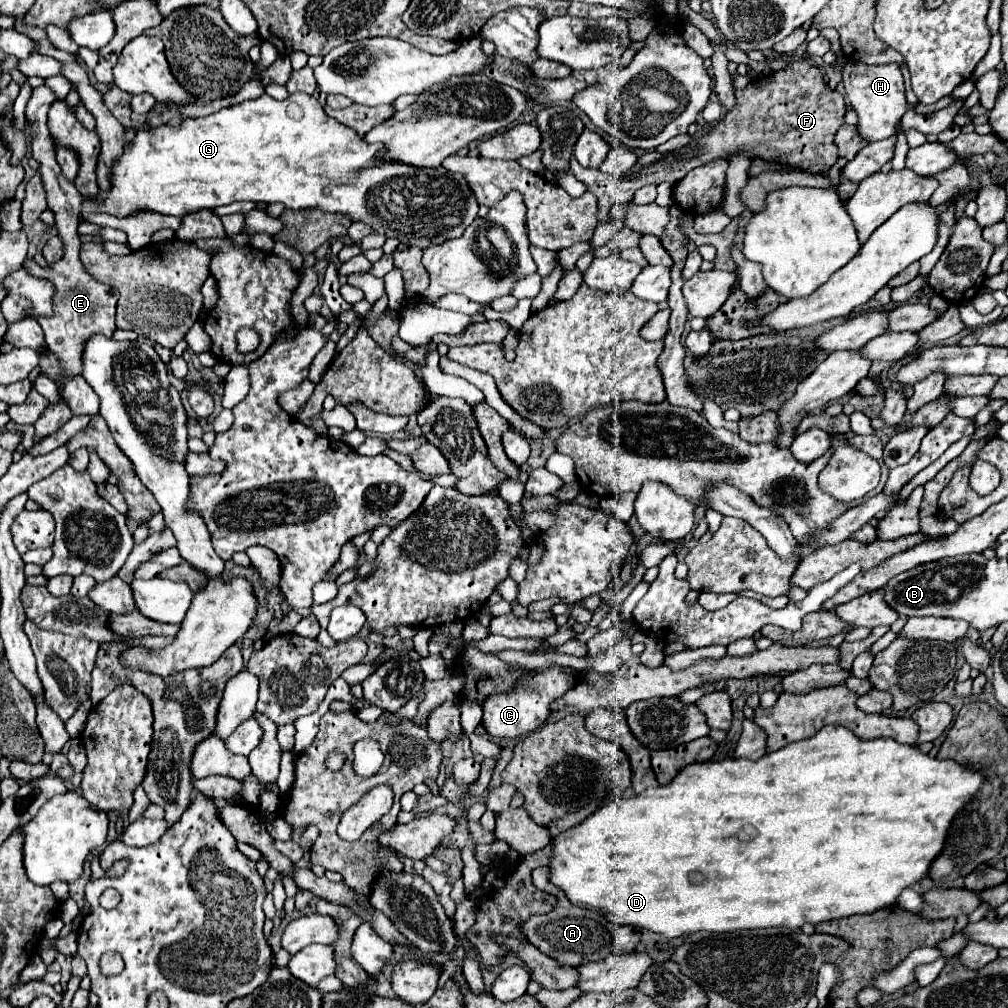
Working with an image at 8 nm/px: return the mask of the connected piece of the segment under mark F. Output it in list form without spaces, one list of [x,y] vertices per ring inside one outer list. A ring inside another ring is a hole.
[[[802,60],[802,62],[792,62],[788,68],[784,70],[778,70],[778,72],[772,72],[770,76],[760,76],[756,80],[750,82],[748,88],[744,90],[738,90],[736,92],[736,108],[732,112],[728,112],[724,116],[724,120],[716,122],[714,126],[714,132],[710,132],[708,136],[700,138],[700,140],[694,140],[692,144],[676,150],[676,152],[668,152],[668,154],[660,154],[656,150],[652,152],[644,152],[640,158],[638,158],[638,164],[622,174],[622,176],[614,176],[614,174],[606,174],[602,170],[590,170],[590,168],[582,168],[578,164],[578,160],[572,155],[570,158],[570,170],[574,172],[574,176],[584,182],[587,190],[592,192],[598,199],[600,204],[600,214],[598,214],[598,220],[604,222],[610,214],[610,206],[614,204],[620,204],[620,202],[626,202],[626,200],[632,200],[634,192],[646,184],[660,184],[660,182],[678,182],[680,178],[684,178],[692,168],[698,168],[698,166],[704,166],[706,162],[712,162],[714,158],[726,158],[728,154],[734,154],[738,150],[746,152],[750,158],[754,156],[760,156],[764,160],[772,160],[772,162],[782,162],[782,164],[788,164],[792,168],[800,168],[800,170],[806,170],[806,172],[812,172],[812,174],[826,174],[828,168],[838,160],[838,150],[836,150],[836,144],[834,144],[834,134],[836,130],[840,128],[840,124],[844,122],[844,100],[838,92],[830,90],[826,84],[824,84],[824,78],[820,74],[820,70],[816,66],[812,66],[810,62]]]

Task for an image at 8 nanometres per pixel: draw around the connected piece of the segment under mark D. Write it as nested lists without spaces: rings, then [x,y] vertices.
[[[824,726],[816,736],[792,742],[778,752],[766,754],[760,760],[728,758],[722,762],[702,762],[690,764],[678,772],[678,776],[668,786],[646,788],[638,796],[614,798],[606,806],[598,808],[578,826],[558,834],[554,842],[554,854],[550,860],[552,876],[550,882],[562,888],[570,902],[576,906],[596,908],[608,916],[614,924],[642,926],[646,930],[658,932],[666,938],[678,938],[698,930],[708,932],[734,932],[734,930],[752,930],[752,928],[802,928],[806,922],[820,924],[834,918],[854,916],[854,914],[872,914],[874,910],[896,904],[898,894],[904,888],[914,886],[930,870],[930,862],[938,858],[938,850],[946,844],[946,834],[954,814],[982,790],[982,774],[950,762],[950,758],[936,758],[918,750],[918,746],[902,746],[892,738],[880,740],[860,740],[850,730],[842,726]]]

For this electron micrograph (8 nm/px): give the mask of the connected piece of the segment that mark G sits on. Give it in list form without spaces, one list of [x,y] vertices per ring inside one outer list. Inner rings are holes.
[[[294,92],[290,94],[286,100],[274,100],[268,98],[266,94],[262,94],[260,98],[254,100],[246,100],[242,104],[218,110],[210,116],[204,118],[188,118],[182,120],[180,126],[172,128],[172,126],[158,126],[158,130],[140,130],[136,132],[136,138],[132,142],[130,148],[124,150],[124,154],[116,160],[114,168],[112,168],[112,176],[110,176],[110,184],[112,188],[108,192],[98,192],[98,202],[102,202],[100,212],[106,214],[114,214],[114,216],[128,216],[134,214],[136,210],[152,210],[152,212],[160,212],[160,214],[170,214],[170,216],[184,216],[186,212],[198,212],[204,208],[218,208],[224,204],[232,204],[236,200],[252,200],[252,202],[266,202],[266,204],[274,204],[280,202],[290,210],[306,210],[306,208],[318,208],[322,212],[340,212],[342,216],[350,218],[352,222],[364,222],[372,228],[374,234],[382,234],[386,238],[396,238],[402,244],[408,246],[418,246],[418,248],[426,248],[426,246],[434,246],[438,242],[446,242],[452,238],[458,238],[464,234],[466,226],[470,226],[470,222],[474,222],[476,214],[478,214],[478,202],[474,198],[474,192],[470,190],[466,178],[462,178],[462,174],[450,174],[446,168],[416,168],[416,166],[406,166],[402,162],[390,162],[380,158],[380,152],[384,152],[384,146],[374,146],[368,144],[360,134],[354,134],[354,130],[350,130],[350,126],[342,126],[342,122],[334,122],[334,118],[330,118],[322,104],[314,98],[308,96],[306,92]]]

